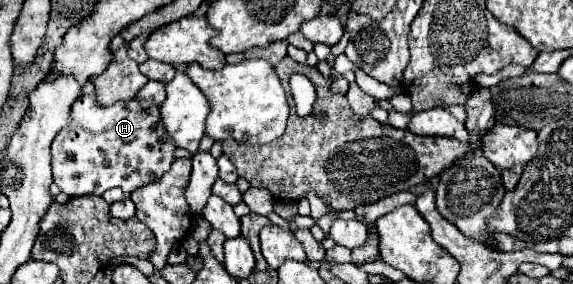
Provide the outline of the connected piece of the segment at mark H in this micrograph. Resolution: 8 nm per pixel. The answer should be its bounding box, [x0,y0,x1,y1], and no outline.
[52,93,176,197]

